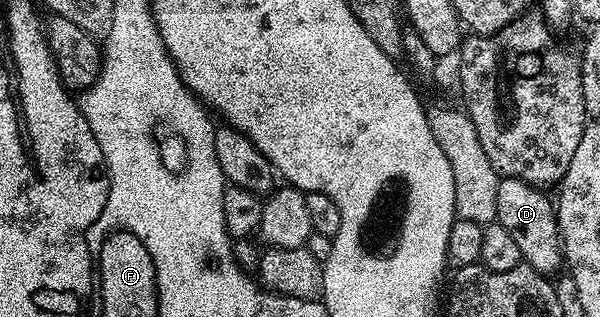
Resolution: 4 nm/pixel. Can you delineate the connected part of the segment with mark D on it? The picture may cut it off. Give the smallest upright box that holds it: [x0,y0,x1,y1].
[496,177,563,277]

